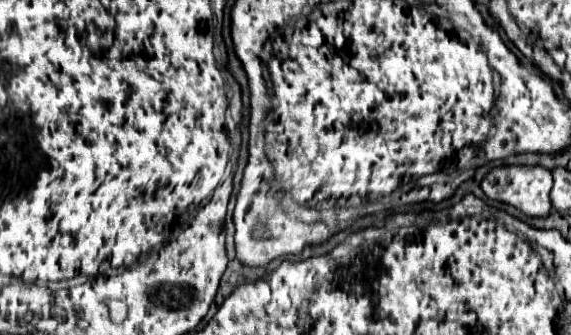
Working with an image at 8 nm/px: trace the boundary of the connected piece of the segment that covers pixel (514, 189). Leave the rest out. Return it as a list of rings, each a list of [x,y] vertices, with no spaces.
[[[499,165],[493,167],[481,181],[481,189],[489,199],[511,203],[525,215],[547,215],[551,211],[549,203],[551,185],[553,185],[551,171],[541,165]]]

